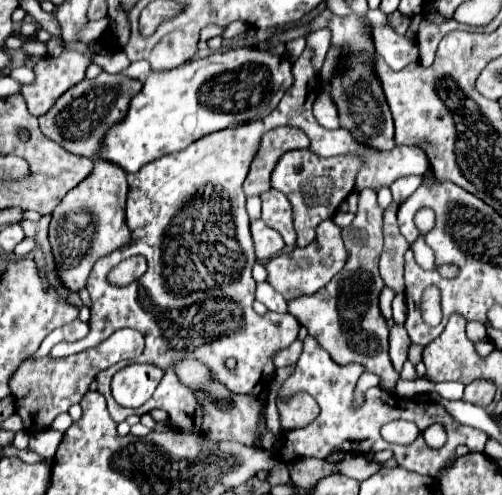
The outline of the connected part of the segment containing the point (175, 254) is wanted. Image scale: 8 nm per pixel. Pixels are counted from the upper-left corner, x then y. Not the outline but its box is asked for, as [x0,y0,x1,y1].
[50,46,430,432]

